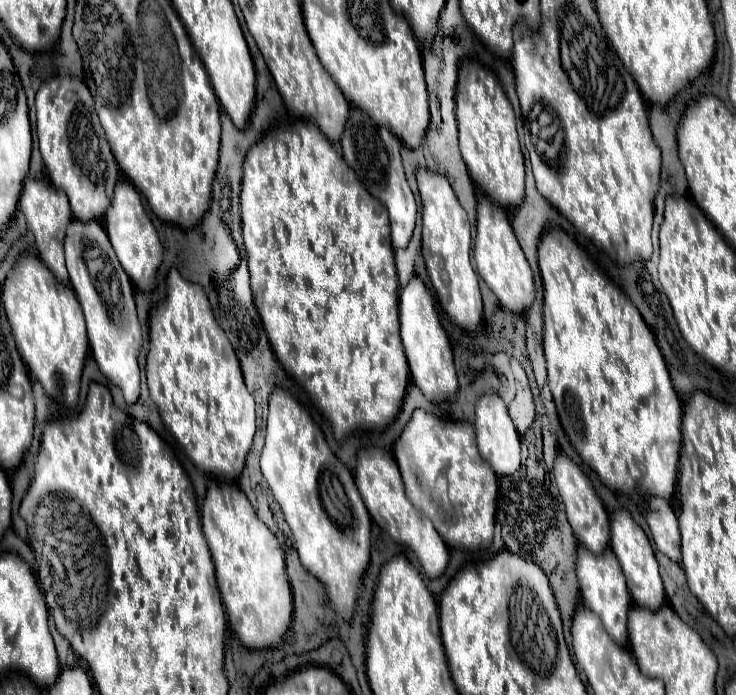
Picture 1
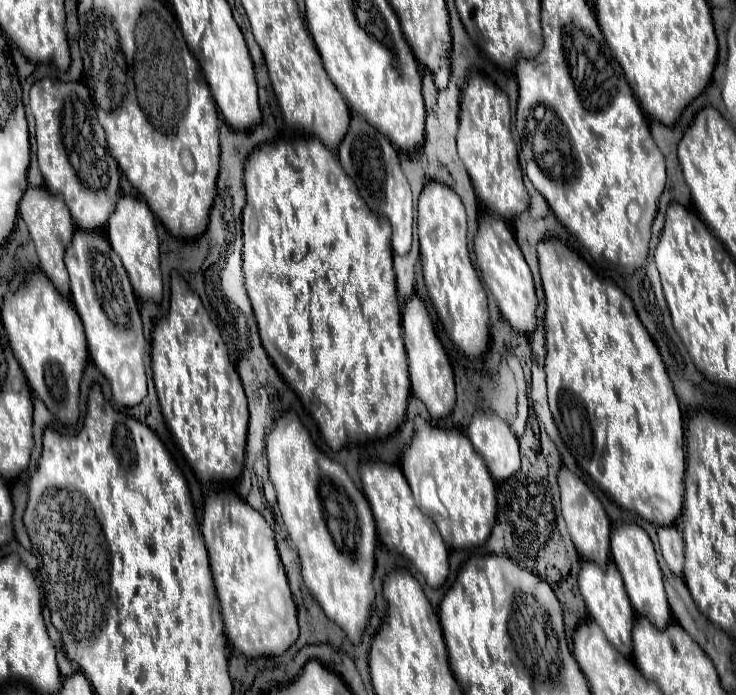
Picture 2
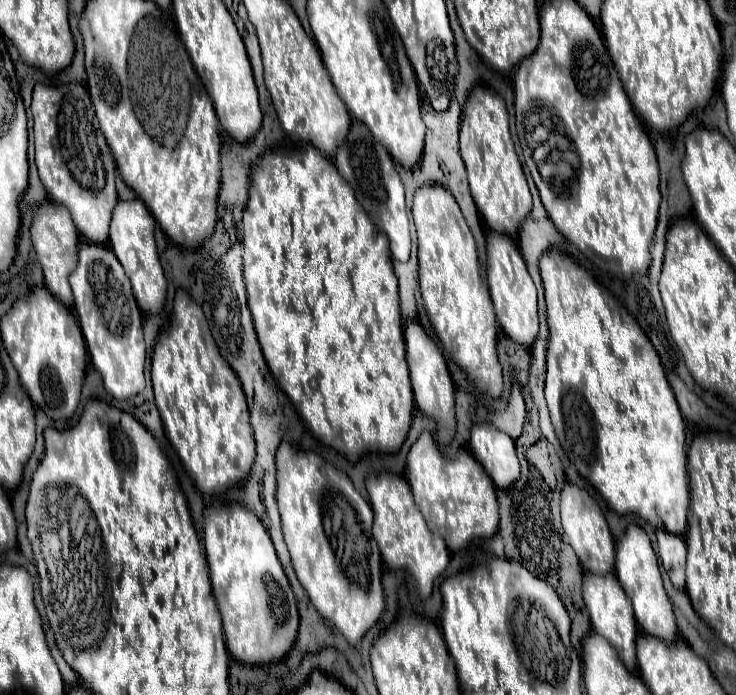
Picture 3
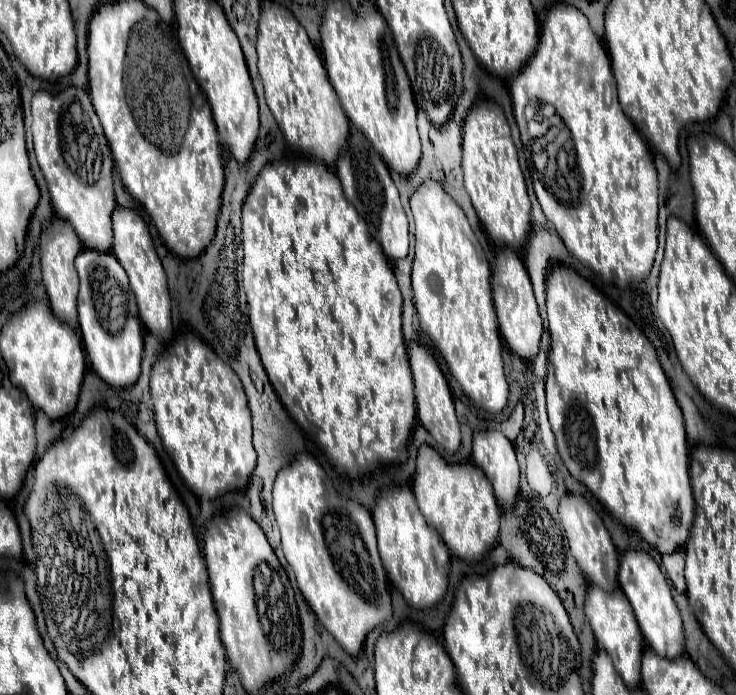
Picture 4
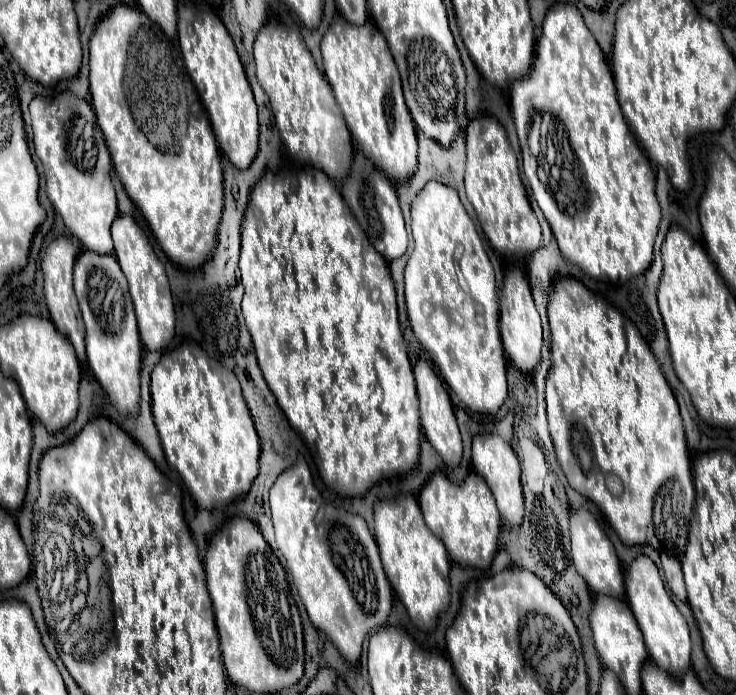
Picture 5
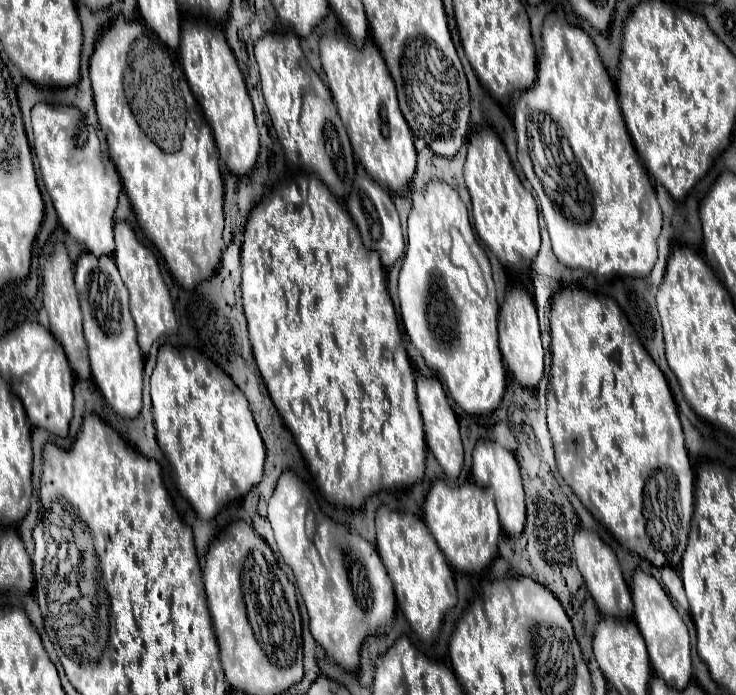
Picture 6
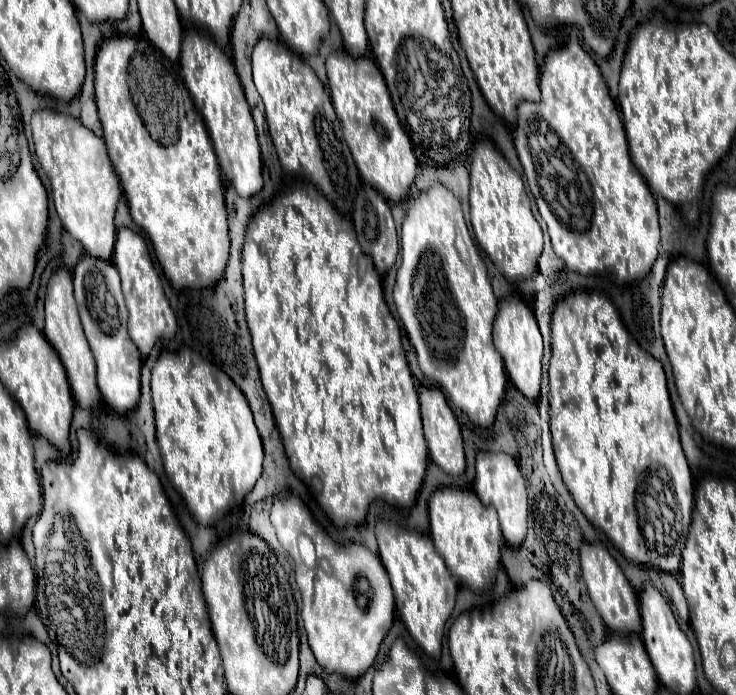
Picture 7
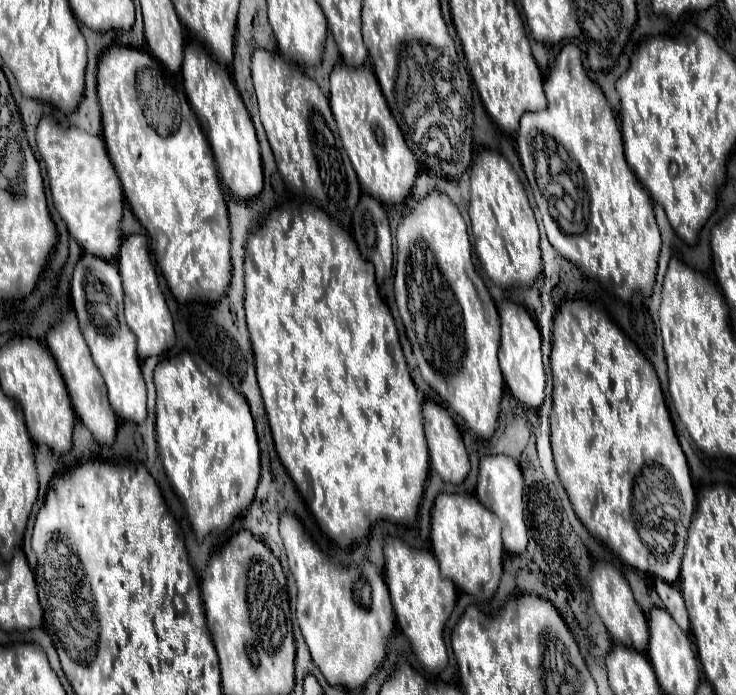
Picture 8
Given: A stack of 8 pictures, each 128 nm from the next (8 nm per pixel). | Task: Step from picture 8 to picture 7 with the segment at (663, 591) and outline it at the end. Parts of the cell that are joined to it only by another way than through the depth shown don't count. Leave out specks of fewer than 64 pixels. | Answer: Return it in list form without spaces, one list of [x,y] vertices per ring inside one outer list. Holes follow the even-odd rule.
[[[660,572],[660,580],[664,584],[664,590],[666,590],[666,596],[670,598],[672,606],[676,608],[676,614],[680,616],[680,620],[688,620],[688,606],[686,606],[686,598],[684,598],[684,592],[682,592],[682,586],[678,582],[676,576],[672,574],[666,574],[666,572]]]

